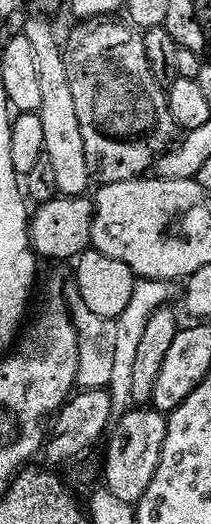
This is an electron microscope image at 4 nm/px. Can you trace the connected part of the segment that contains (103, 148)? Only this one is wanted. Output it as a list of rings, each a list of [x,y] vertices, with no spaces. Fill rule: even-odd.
[[[98,18],[88,22],[78,23],[77,29],[69,36],[69,44],[64,45],[63,55],[65,65],[67,66],[67,78],[71,86],[71,98],[75,98],[75,114],[79,118],[79,130],[83,130],[83,146],[85,147],[85,157],[87,158],[87,170],[90,177],[98,185],[114,184],[115,182],[127,182],[128,180],[136,180],[144,177],[145,172],[153,164],[156,156],[161,156],[173,144],[173,135],[178,135],[179,129],[177,123],[171,118],[171,110],[169,109],[169,98],[166,89],[155,78],[155,74],[151,74],[151,62],[147,62],[147,50],[145,49],[145,37],[136,27],[130,26],[128,23],[116,24],[113,18]]]

